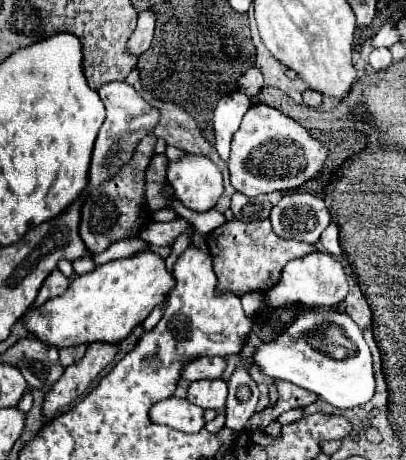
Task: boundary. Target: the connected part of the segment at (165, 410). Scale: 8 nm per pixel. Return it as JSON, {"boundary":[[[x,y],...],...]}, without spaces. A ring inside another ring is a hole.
{"boundary":[[[165,398],[151,406],[149,418],[155,424],[165,424],[181,432],[199,432],[205,426],[203,408],[189,404],[185,398]]]}

